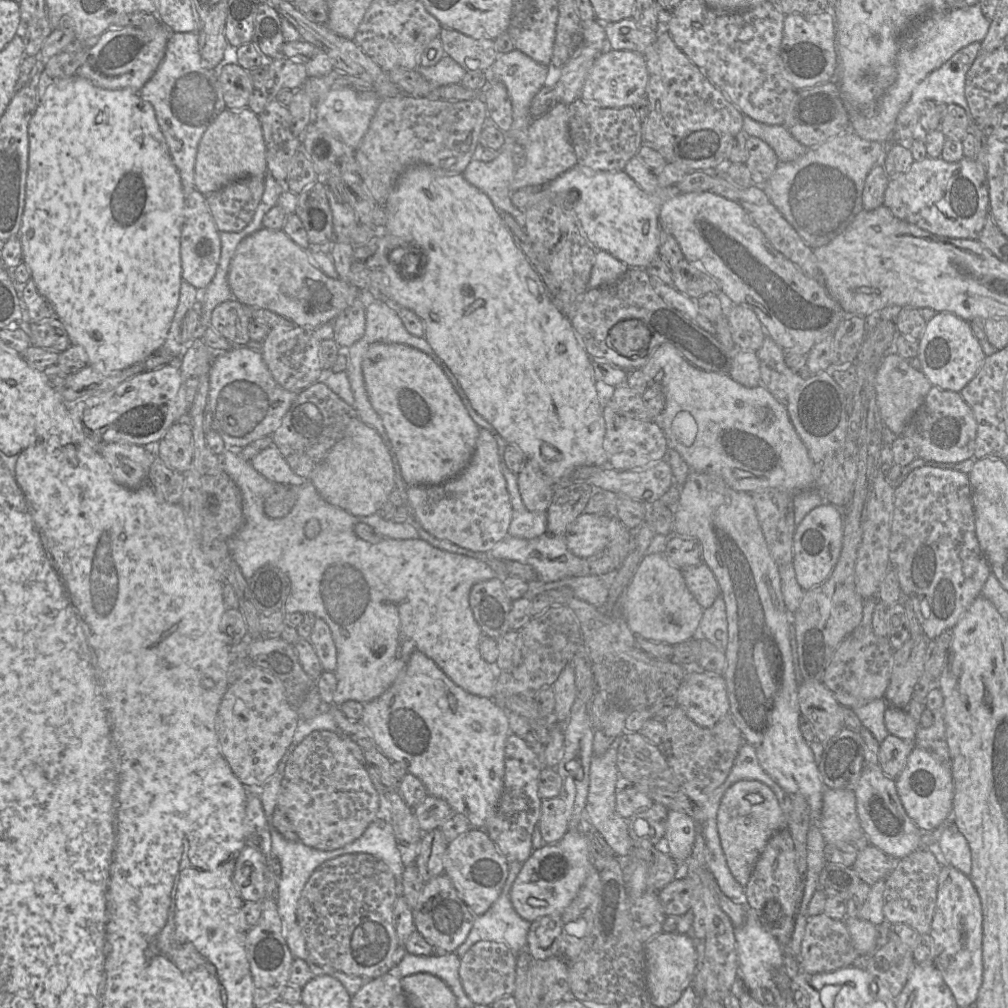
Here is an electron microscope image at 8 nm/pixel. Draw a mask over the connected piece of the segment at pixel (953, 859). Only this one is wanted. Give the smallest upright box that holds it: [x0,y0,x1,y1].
[938,819,972,877]

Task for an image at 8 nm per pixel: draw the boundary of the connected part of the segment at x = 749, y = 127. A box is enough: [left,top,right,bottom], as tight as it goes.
[743,115,807,163]

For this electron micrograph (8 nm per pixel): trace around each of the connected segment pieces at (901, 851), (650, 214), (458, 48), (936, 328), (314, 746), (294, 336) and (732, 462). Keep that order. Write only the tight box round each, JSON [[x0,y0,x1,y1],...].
[[854,765,925,860],[543,165,715,269],[438,27,499,72],[918,312,986,391],[278,730,380,851],[261,326,323,393],[641,343,815,494]]

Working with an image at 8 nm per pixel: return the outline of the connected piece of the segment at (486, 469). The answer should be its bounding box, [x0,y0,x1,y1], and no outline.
[407,428,512,553]

